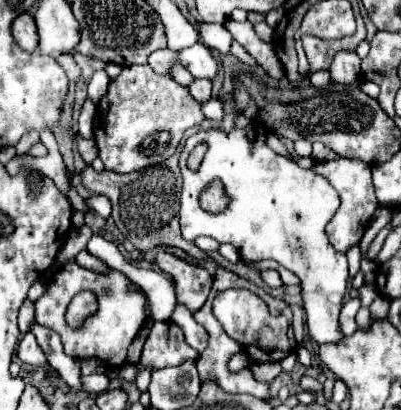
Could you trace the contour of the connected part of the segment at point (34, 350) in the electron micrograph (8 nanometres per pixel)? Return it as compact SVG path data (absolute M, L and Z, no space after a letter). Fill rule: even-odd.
M23 334L19 340L19 346L17 346L17 356L19 360L27 362L27 364L33 364L33 366L45 366L49 368L43 351L37 344L37 341L31 341L30 334Z

